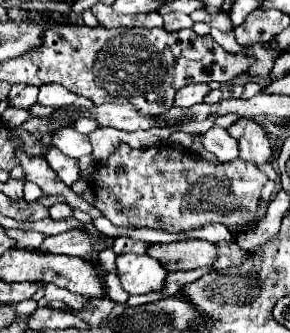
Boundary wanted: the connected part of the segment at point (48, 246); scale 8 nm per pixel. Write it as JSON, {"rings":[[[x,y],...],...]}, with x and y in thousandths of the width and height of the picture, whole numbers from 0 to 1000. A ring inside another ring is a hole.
{"rings":[[[224,694],[183,712],[162,712],[128,754],[183,760],[183,766],[266,766],[300,772],[314,754],[341,754],[348,730],[321,712],[307,712],[293,694]]]}

